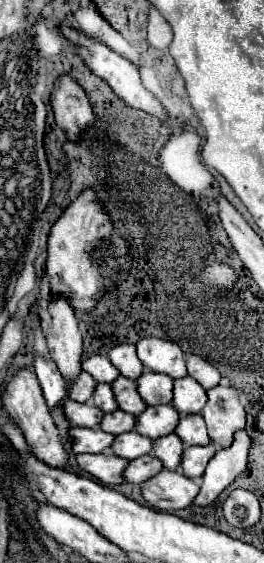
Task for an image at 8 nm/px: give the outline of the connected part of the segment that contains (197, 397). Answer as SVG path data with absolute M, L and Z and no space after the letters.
M182 377L174 381L174 399L172 399L172 407L180 413L180 415L192 415L192 413L200 413L202 407L206 405L206 391L198 385L198 381L190 379L190 377Z

